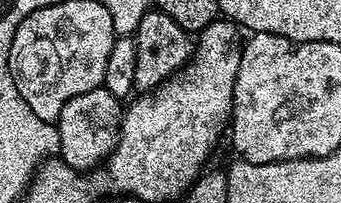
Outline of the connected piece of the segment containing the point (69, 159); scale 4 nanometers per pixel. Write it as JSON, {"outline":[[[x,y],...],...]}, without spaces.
{"outline":[[[103,87],[90,89],[67,101],[56,122],[56,130],[60,140],[60,159],[74,170],[84,172],[104,163],[111,153],[117,136],[119,119],[122,118],[120,99]]]}

